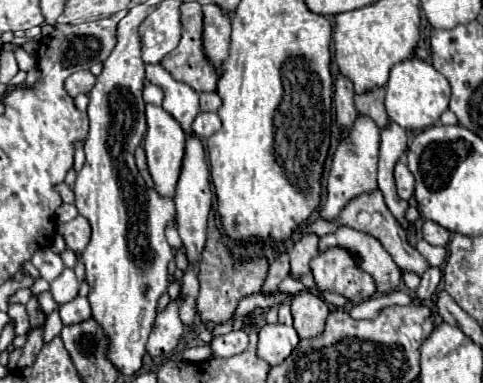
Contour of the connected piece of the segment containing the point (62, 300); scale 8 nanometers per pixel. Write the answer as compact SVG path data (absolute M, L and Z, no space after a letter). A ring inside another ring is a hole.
M65 268L62 274L56 280L50 283L50 292L54 302L58 306L74 300L78 295L80 282L77 280L73 269Z

